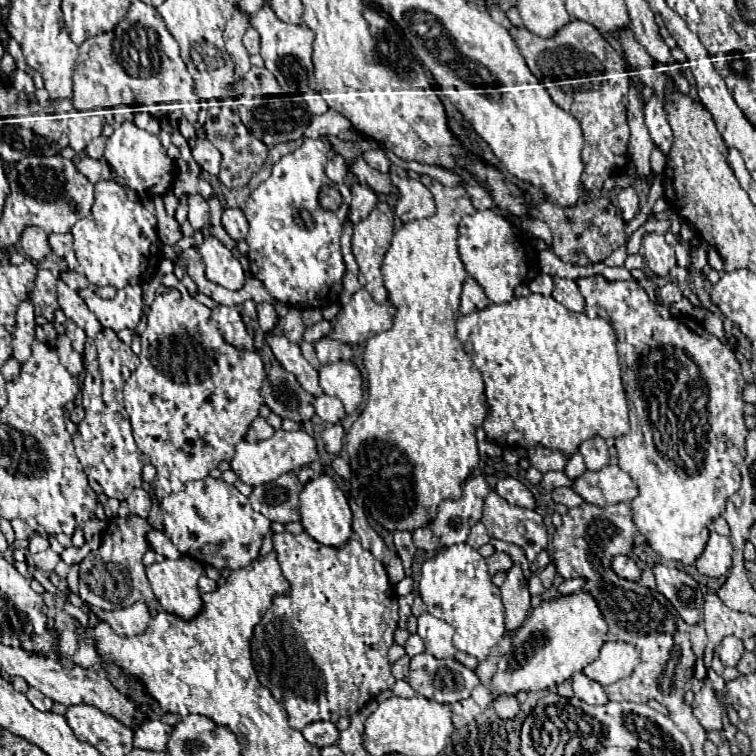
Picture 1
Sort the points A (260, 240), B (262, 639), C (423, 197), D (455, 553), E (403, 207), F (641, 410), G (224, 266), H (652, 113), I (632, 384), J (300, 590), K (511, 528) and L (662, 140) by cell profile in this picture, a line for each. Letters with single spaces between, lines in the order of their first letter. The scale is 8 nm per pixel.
A
B J
C E
D
F I
G
H L
K

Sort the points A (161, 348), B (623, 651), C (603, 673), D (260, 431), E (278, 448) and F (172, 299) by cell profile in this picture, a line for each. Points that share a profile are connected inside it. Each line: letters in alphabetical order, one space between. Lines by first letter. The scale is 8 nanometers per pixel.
A F
B C
D
E

